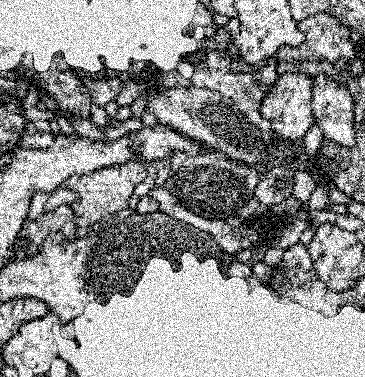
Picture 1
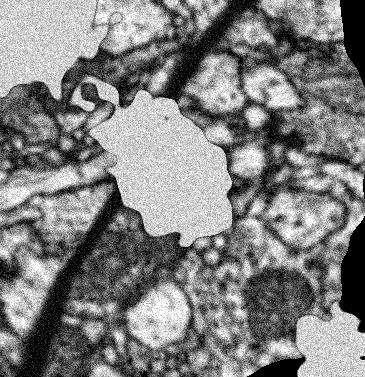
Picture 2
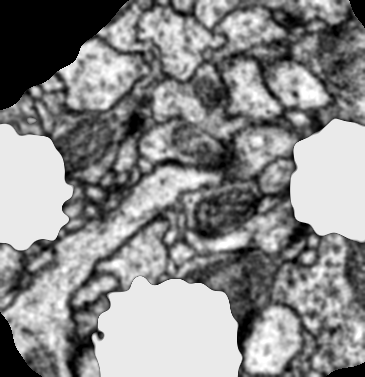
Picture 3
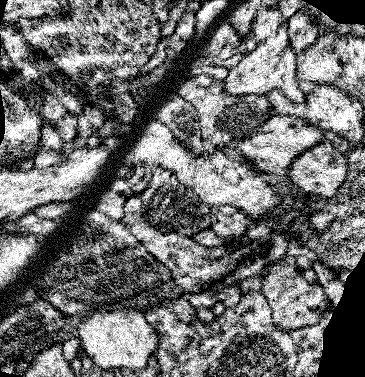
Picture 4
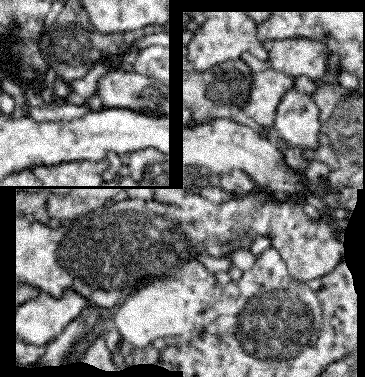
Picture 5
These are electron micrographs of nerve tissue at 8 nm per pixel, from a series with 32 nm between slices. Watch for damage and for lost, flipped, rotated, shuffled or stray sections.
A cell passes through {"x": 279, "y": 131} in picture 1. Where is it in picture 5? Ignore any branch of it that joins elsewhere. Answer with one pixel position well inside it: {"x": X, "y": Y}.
{"x": 268, "y": 86}

